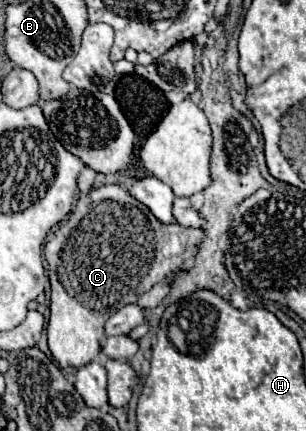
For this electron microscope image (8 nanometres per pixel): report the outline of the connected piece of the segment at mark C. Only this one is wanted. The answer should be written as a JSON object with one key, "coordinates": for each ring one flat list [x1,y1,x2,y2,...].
{"coordinates":[[102,186,98,190,92,188,88,194,82,194,76,202,76,208,72,210,72,216,48,238,44,246,52,284,50,320,46,332,50,352,58,360,60,368,82,368,90,364,102,352,106,320,122,306,136,302,144,292,148,292,154,284,162,282,172,272,190,264,198,254,198,246,202,244,204,236,206,234,202,228,194,230,180,224,160,224,154,214,122,186]]}

